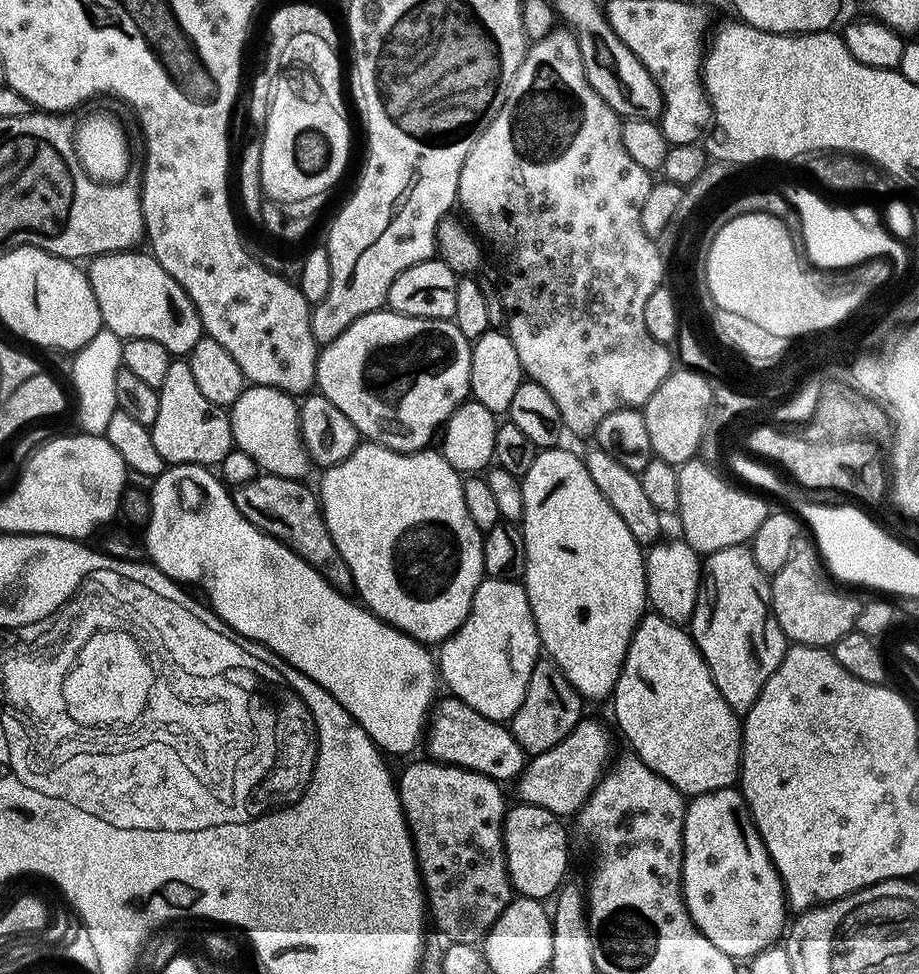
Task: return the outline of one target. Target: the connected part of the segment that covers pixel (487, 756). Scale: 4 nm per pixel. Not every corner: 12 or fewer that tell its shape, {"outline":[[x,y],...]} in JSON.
{"outline":[[456,697],[433,707],[425,753],[517,779],[528,756],[511,729]]}

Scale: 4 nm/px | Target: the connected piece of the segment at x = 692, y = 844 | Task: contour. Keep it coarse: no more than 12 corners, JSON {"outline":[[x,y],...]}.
{"outline":[[735,787],[684,809],[684,901],[718,950],[786,928],[784,887]]}

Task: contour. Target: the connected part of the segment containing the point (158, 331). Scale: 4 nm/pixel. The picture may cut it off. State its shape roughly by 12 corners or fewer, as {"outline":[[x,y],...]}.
{"outline":[[147,251],[87,261],[103,327],[176,358],[205,335]]}

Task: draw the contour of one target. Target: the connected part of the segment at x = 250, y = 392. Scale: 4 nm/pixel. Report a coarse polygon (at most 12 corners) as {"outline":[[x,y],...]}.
{"outline":[[245,387],[233,445],[261,473],[304,480],[310,461],[288,392]]}

